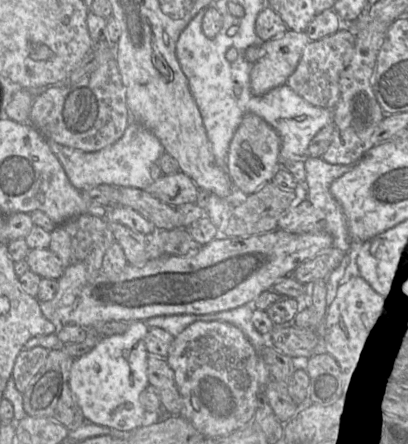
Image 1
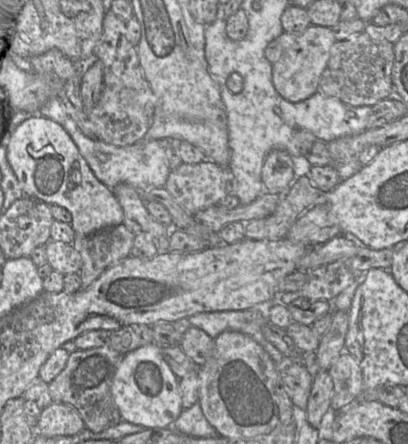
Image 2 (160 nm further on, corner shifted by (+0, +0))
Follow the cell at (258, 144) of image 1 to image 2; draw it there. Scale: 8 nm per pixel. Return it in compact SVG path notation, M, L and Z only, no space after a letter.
M272 150L265 158L261 177L265 193L282 192L298 175L306 175L311 167L302 157L292 157L284 150Z

